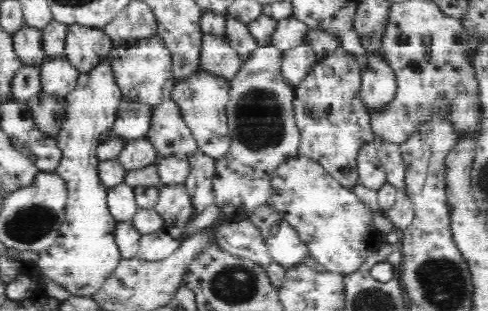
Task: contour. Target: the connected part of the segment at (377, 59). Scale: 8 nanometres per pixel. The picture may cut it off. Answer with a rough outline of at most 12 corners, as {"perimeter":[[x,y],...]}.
{"perimeter":[[368,55],[361,90],[368,110],[394,97],[396,80],[383,56]]}

